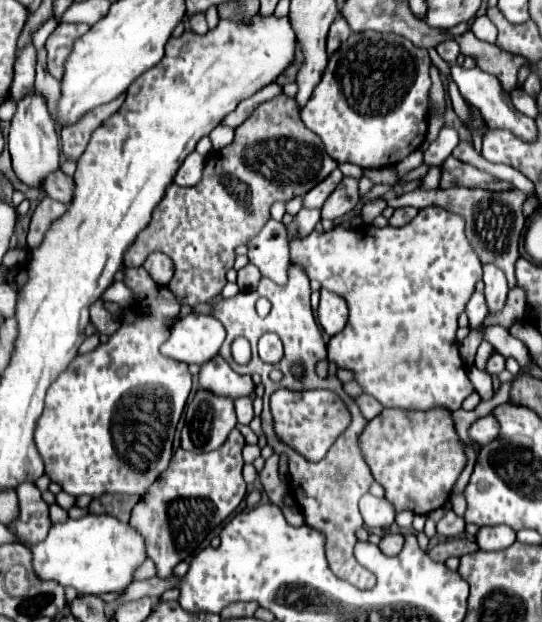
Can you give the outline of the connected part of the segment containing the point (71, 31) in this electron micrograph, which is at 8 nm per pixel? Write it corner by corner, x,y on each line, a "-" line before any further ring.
60,24
46,40
46,52
48,52
48,72
54,78
64,76
64,60
72,52
72,44
76,38
84,36
90,30
88,24

